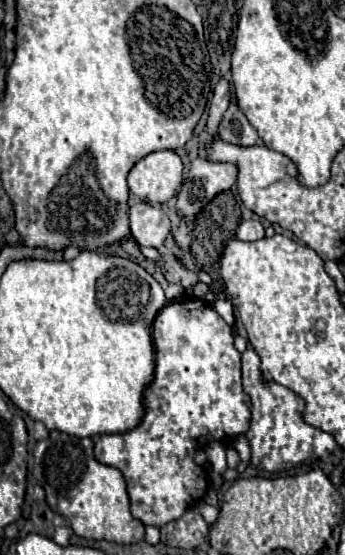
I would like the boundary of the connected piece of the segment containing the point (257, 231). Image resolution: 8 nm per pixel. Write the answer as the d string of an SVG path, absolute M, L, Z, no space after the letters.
M246 220L240 224L238 232L236 232L236 238L242 240L242 242L254 242L254 240L260 240L264 238L264 228L258 220Z

